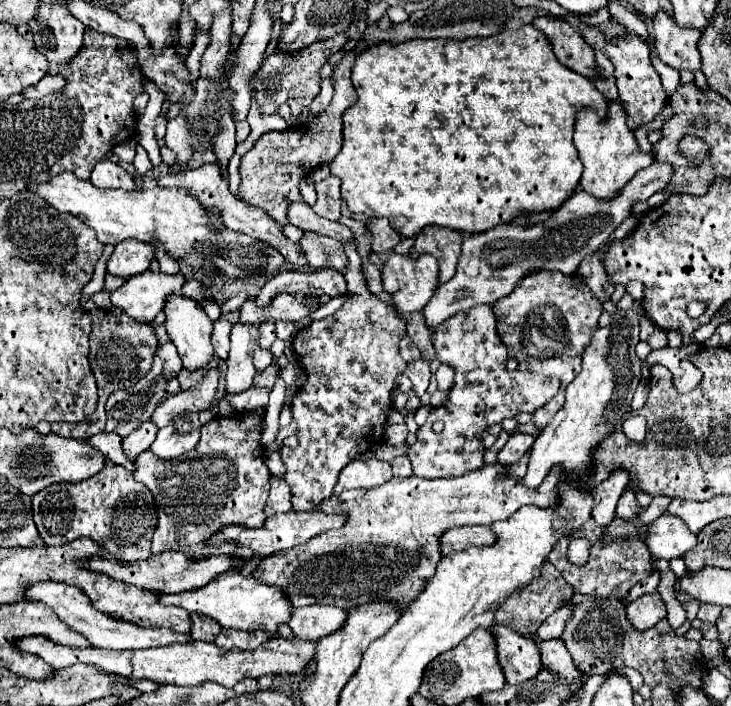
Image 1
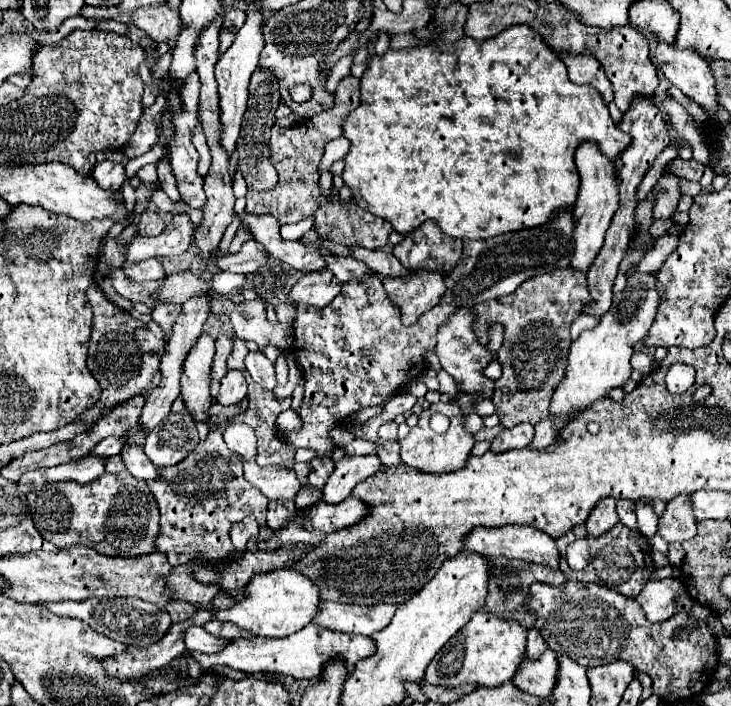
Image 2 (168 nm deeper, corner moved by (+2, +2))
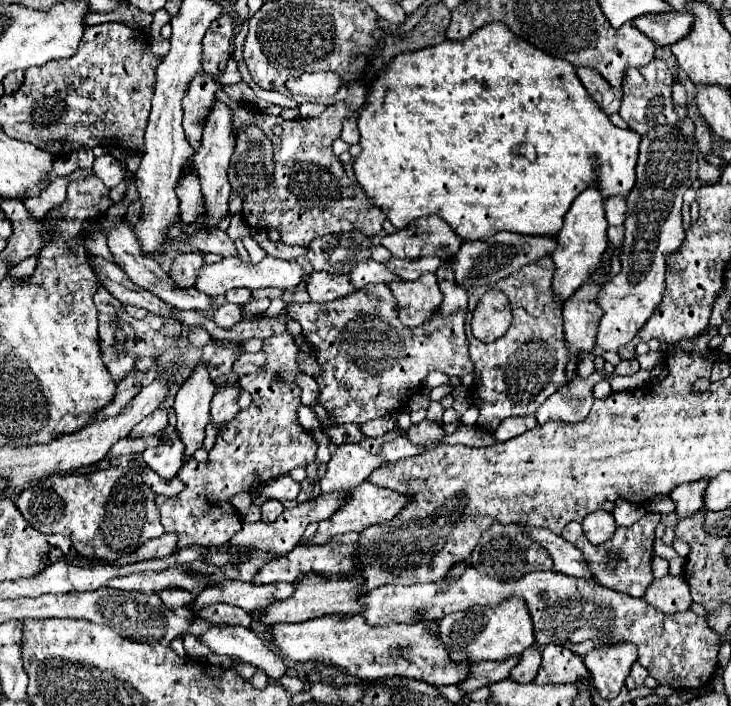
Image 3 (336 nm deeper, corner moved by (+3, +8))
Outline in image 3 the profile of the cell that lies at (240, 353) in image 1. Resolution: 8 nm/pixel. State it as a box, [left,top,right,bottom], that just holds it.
[212,384,242,428]

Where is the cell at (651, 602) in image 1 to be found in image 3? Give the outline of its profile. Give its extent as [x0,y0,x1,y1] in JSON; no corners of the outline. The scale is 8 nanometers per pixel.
[644,574,692,614]

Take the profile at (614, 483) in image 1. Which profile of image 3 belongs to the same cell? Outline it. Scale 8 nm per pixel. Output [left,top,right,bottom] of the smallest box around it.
[582,512,616,544]

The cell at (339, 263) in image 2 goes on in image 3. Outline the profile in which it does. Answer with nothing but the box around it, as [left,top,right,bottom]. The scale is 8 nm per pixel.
[348,258,400,288]

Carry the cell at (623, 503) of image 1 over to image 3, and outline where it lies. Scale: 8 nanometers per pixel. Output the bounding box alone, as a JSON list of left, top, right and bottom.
[612,500,646,526]

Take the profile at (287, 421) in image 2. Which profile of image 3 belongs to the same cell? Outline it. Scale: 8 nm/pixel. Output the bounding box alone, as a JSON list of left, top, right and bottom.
[298,406,320,430]

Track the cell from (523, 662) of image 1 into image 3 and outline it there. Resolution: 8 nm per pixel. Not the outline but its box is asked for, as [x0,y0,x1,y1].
[534,644,590,684]

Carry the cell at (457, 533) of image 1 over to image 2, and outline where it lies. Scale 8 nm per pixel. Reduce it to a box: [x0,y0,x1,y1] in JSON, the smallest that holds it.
[467,526,559,570]

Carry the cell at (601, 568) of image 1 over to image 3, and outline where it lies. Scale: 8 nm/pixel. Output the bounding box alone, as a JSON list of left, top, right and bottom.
[562,512,660,598]

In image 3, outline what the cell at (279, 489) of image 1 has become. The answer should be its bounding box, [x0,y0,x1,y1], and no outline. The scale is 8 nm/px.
[260,500,284,522]

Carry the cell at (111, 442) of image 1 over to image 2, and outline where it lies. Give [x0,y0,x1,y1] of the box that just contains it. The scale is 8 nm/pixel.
[121,446,159,480]

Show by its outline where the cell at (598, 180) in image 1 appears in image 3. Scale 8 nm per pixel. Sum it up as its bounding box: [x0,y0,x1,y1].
[552,182,608,300]

